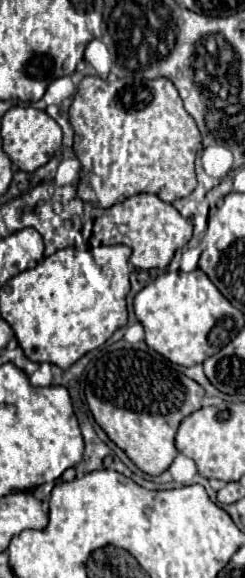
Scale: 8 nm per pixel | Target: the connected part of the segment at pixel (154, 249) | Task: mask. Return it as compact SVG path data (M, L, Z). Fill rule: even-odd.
M136 194L126 198L124 202L118 202L110 206L108 210L94 210L92 216L92 236L90 242L94 244L124 244L132 248L132 266L140 270L150 270L150 268L166 268L178 248L182 248L192 237L193 226L186 218L180 216L180 212L172 206L173 203L162 202L154 194Z

